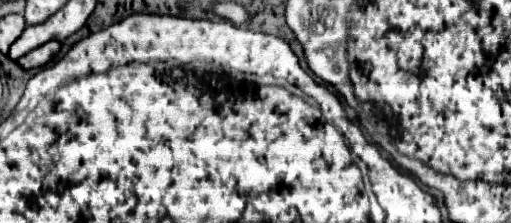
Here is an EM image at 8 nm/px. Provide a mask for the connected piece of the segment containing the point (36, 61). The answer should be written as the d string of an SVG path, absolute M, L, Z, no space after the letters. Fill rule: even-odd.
M50 40L46 42L44 46L38 46L36 50L24 54L22 58L18 58L18 64L24 68L24 70L32 70L32 68L42 68L46 66L54 54L60 50L60 42L58 40Z

